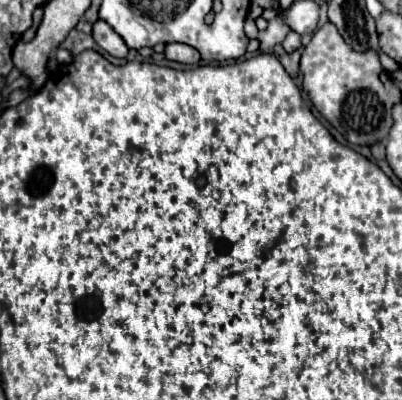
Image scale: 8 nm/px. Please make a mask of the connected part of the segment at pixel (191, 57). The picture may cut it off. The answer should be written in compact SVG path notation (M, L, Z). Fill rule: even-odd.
M167 44L165 46L165 58L181 62L181 64L197 64L201 60L199 52L187 44Z

